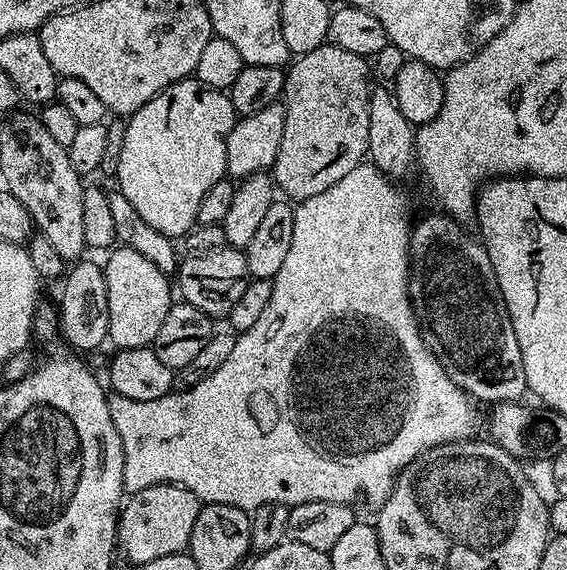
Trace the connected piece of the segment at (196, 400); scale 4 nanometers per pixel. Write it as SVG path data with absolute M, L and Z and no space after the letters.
M363 162L355 170L351 170L351 174L346 174L344 178L339 178L339 182L335 182L335 186L327 186L327 190L323 190L323 194L315 194L311 198L300 201L293 209L295 214L295 235L291 237L291 251L287 253L287 259L283 262L283 267L279 269L279 274L275 274L272 278L271 299L267 302L267 307L264 308L262 316L255 321L255 326L251 326L251 330L242 332L237 336L233 352L228 356L227 362L223 362L223 366L219 366L219 370L210 372L208 376L201 379L200 384L196 384L192 390L174 390L164 400L135 402L134 400L117 398L112 401L111 407L113 409L115 430L119 430L119 438L125 451L126 489L136 490L147 486L155 486L162 482L175 482L184 488L192 488L194 494L200 496L202 504L236 504L238 506L248 506L250 509L258 508L264 504L288 504L292 506L294 504L302 504L302 502L343 502L344 504L352 505L369 503L373 504L372 506L379 506L391 494L393 483L397 480L399 473L420 452L426 452L427 449L434 448L440 444L453 444L457 440L468 440L476 433L473 432L477 428L477 412L473 409L475 407L474 401L459 386L455 386L455 382L451 382L447 370L443 370L443 366L435 358L435 354L431 354L431 350L427 350L427 346L421 337L421 332L417 328L417 320L413 316L413 307L409 301L409 234L411 231L411 220L409 224L409 216L405 213L405 200L397 193L397 188L393 184L396 183L386 176L380 168L377 168L371 162Z

